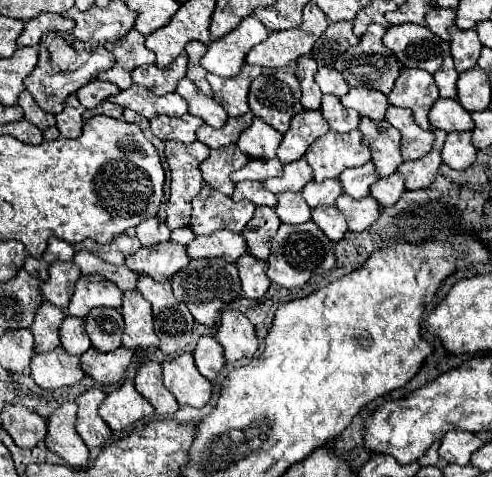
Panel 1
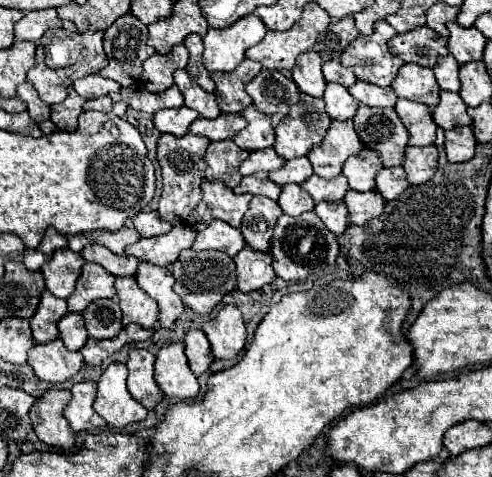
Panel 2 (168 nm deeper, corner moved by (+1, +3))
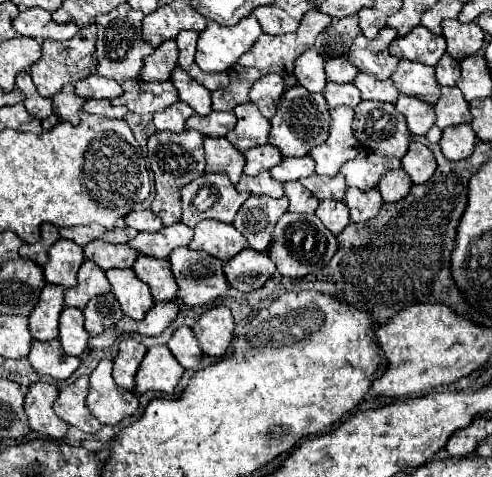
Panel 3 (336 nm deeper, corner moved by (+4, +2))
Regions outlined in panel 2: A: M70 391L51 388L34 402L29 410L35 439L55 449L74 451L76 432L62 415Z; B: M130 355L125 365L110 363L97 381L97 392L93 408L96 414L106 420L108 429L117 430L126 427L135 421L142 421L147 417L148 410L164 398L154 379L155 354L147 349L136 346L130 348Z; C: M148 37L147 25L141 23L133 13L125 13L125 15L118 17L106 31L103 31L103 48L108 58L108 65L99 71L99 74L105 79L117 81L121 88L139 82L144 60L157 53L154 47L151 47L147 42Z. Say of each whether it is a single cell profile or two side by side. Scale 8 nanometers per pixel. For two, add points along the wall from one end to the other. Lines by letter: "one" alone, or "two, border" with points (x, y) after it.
A: one
B: two, border (125, 363), (127, 390), (147, 410)
C: one

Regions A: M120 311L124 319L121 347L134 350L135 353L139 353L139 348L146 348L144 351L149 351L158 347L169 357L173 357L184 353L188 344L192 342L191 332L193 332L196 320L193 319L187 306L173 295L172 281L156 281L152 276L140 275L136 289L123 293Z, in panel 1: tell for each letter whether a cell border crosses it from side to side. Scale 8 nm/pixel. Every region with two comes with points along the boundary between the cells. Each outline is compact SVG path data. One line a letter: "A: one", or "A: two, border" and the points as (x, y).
A: two, border (137, 289), (151, 307), (153, 318), (152, 330), (158, 339), (158, 346)

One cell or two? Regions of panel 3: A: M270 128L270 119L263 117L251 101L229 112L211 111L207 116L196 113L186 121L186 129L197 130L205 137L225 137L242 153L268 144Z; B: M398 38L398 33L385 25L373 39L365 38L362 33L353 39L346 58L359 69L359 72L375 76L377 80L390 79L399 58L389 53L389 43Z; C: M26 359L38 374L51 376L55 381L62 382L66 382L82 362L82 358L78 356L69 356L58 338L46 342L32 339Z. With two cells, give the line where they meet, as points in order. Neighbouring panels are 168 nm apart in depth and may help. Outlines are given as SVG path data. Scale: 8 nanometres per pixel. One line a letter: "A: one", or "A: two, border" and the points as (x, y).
A: two, border (233, 111), (236, 124), (225, 136)
B: one
C: one

